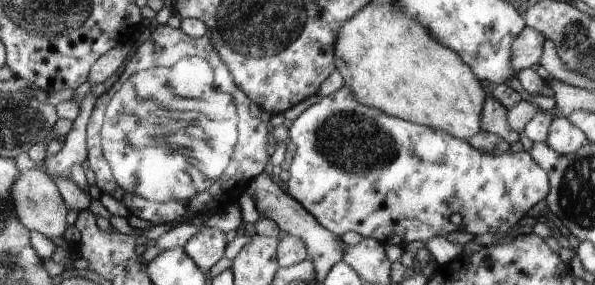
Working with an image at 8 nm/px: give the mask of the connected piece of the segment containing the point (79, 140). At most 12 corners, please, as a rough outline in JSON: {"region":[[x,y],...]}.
{"region":[[83,93],[63,147],[43,160],[51,174],[71,178],[87,160],[86,126],[95,102]]}

